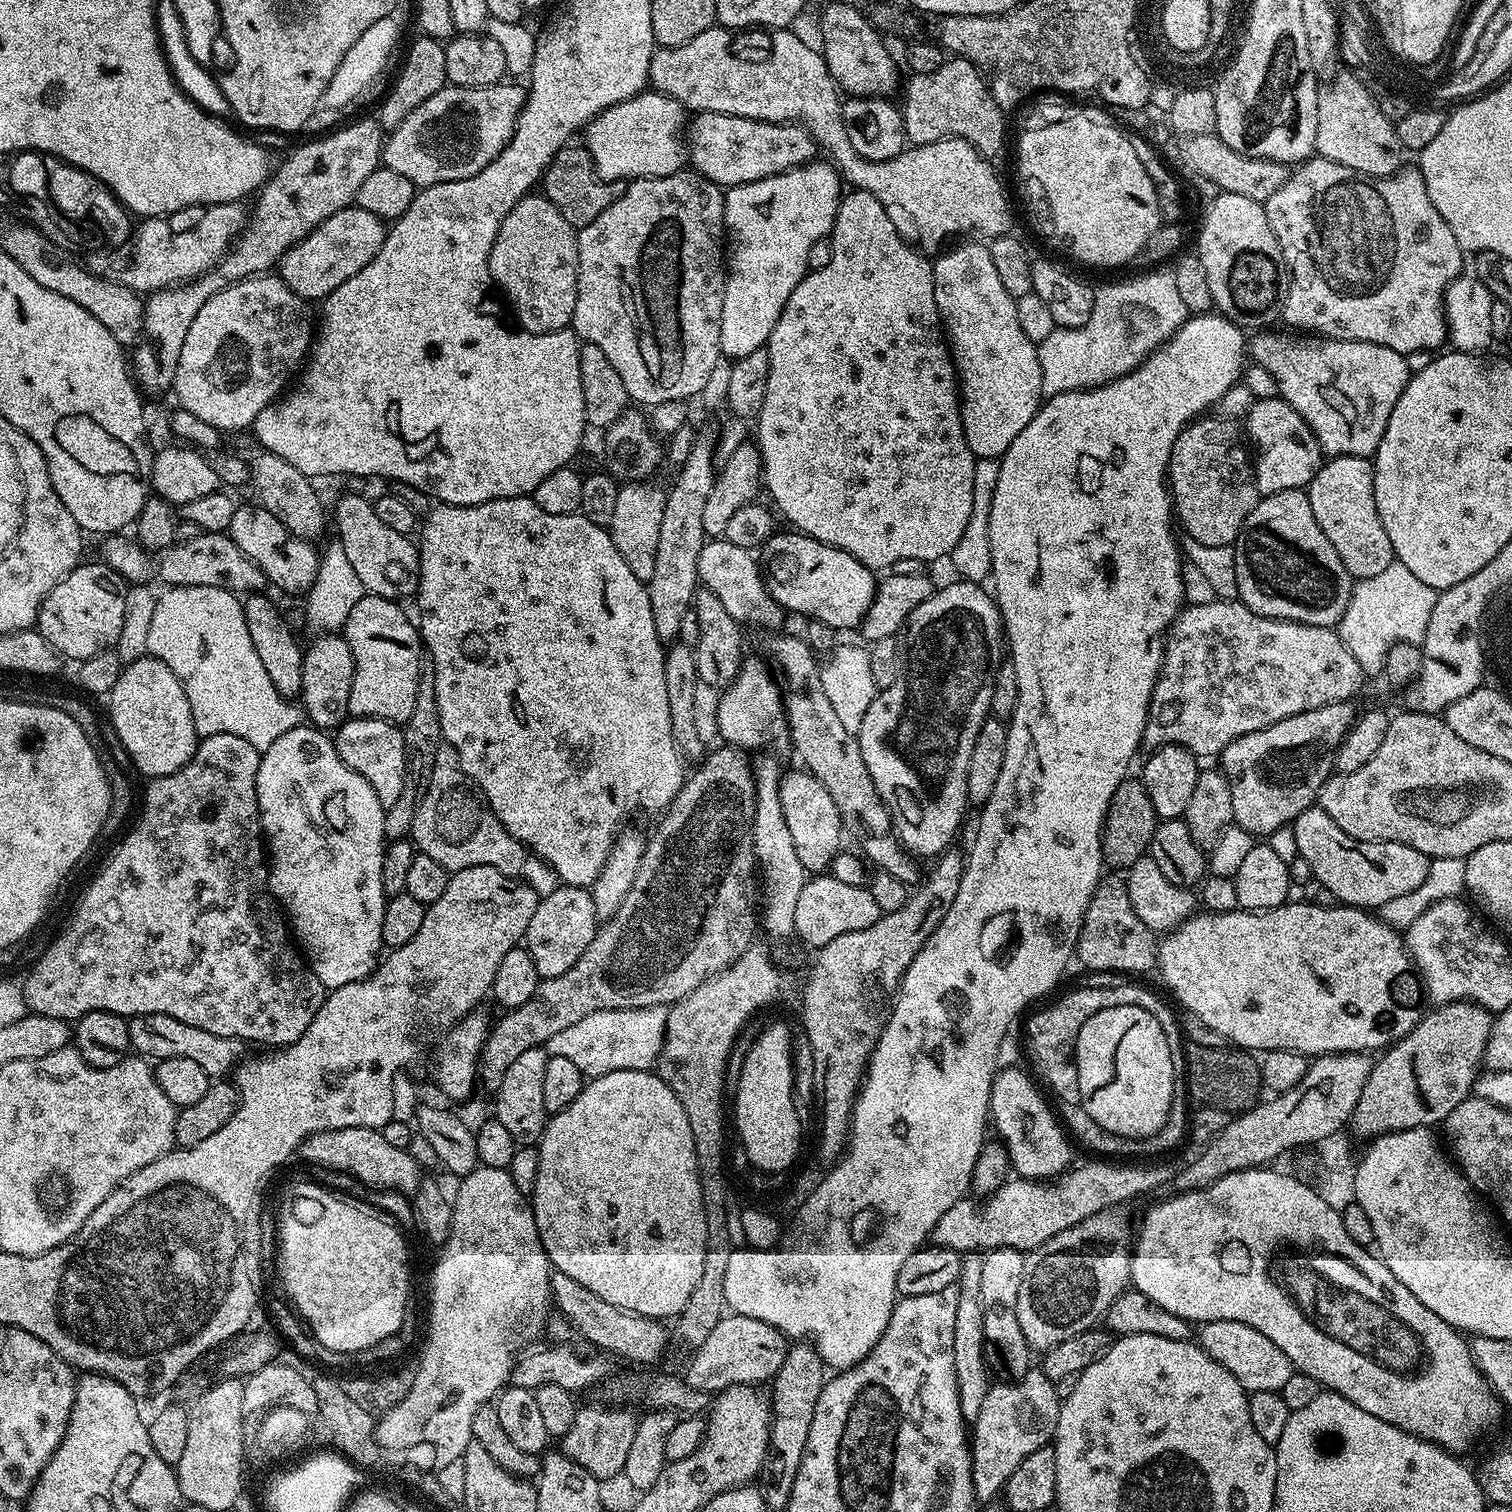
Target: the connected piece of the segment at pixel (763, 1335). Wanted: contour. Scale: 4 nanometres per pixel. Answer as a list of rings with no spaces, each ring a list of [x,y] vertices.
[[[726,1314],[710,1330],[706,1342],[691,1353],[686,1381],[694,1390],[719,1394],[735,1384],[763,1385],[778,1374],[790,1347],[788,1337],[758,1318]]]

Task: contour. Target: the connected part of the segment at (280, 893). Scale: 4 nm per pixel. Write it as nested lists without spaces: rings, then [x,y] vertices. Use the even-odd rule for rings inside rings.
[[[297,726],[288,728],[286,734],[282,734],[282,738],[274,738],[274,742],[263,749],[260,757],[256,793],[258,794],[258,810],[260,811],[260,830],[266,841],[267,855],[270,857],[268,889],[276,897],[277,904],[286,913],[291,931],[294,933],[299,947],[303,949],[310,961],[312,973],[316,975],[318,982],[322,982],[324,989],[331,990],[338,986],[346,986],[350,982],[364,980],[376,971],[376,965],[381,959],[384,948],[382,914],[386,903],[382,886],[382,858],[386,847],[386,837],[384,835],[385,808],[382,806],[382,802],[378,802],[378,794],[374,794],[370,782],[366,782],[366,778],[362,778],[362,774],[350,770],[350,766],[346,766],[346,762],[342,762],[335,743],[329,737],[327,740],[324,736],[327,735],[315,726]]]

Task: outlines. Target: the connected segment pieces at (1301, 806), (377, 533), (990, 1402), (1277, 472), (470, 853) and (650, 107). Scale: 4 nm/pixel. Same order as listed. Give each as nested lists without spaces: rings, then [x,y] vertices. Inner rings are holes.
[[[1345,702],[1306,710],[1274,722],[1274,726],[1242,734],[1224,748],[1218,768],[1230,782],[1232,818],[1237,827],[1253,838],[1268,838],[1317,803],[1322,786],[1333,775],[1336,751],[1358,715],[1352,706]]]
[[[352,492],[336,504],[336,532],[338,543],[346,550],[346,559],[362,581],[365,593],[387,600],[403,601],[403,596],[415,597],[420,581],[420,549],[412,536],[398,534],[378,518],[371,499]]]
[[[1030,1370],[1021,1380],[996,1382],[989,1387],[978,1418],[970,1424],[970,1447],[972,1449],[972,1477],[977,1501],[992,1500],[1001,1495],[1014,1470],[1022,1466],[1022,1458],[1034,1454],[1034,1450],[1045,1447],[1055,1437],[1060,1417],[1061,1393],[1056,1393],[1057,1385],[1042,1370]]]
[[[1284,399],[1257,400],[1246,417],[1246,436],[1260,451],[1254,460],[1256,488],[1261,497],[1278,494],[1282,490],[1307,489],[1314,474],[1320,469],[1322,453],[1314,430]]]
[[[441,742],[438,746],[432,777],[428,787],[423,789],[420,805],[414,814],[414,826],[410,839],[416,845],[419,855],[434,858],[434,862],[441,864],[449,874],[466,870],[470,866],[494,866],[494,870],[502,874],[520,878],[525,875],[524,867],[528,864],[529,853],[525,845],[519,844],[502,826],[502,822],[498,822],[495,814],[489,811],[472,781],[468,779],[468,775],[462,771],[462,762],[458,754],[446,742]]]
[[[655,90],[639,92],[628,100],[618,102],[602,114],[598,114],[583,129],[583,147],[592,155],[596,173],[606,181],[623,180],[631,182],[646,176],[669,176],[681,171],[686,164],[686,109],[674,98]]]

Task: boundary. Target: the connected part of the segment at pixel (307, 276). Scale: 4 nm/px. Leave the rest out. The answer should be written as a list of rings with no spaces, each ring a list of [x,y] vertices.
[[[355,206],[343,208],[338,210],[338,214],[330,214],[326,222],[319,224],[285,253],[278,265],[278,275],[290,290],[294,290],[294,294],[304,300],[323,301],[324,297],[338,290],[346,278],[354,278],[362,266],[372,261],[374,254],[382,250],[385,235],[385,221],[370,214],[370,210]]]

